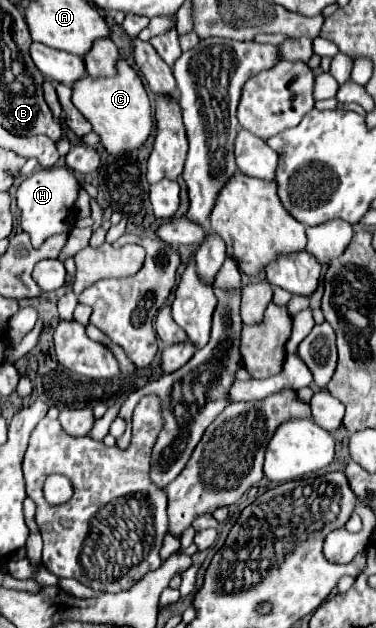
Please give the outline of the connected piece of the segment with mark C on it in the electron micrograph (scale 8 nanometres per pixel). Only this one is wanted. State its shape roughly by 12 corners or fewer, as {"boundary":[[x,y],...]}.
{"boundary":[[123,59],[115,77],[73,83],[73,105],[107,153],[141,147],[147,91]]}

